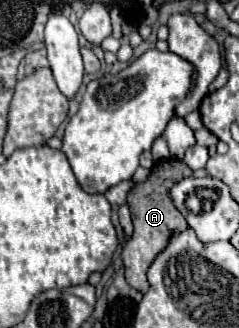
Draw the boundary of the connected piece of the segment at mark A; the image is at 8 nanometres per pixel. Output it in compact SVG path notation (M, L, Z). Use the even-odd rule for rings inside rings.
M176 158L158 162L150 176L140 182L134 184L130 194L128 194L128 206L132 212L132 222L134 222L134 234L130 236L130 240L124 244L122 248L122 262L124 262L124 274L126 274L126 282L136 288L138 292L146 292L148 290L148 280L146 280L146 272L150 268L150 264L154 262L154 258L158 256L158 252L164 250L164 246L168 244L168 238L174 232L186 230L186 218L182 218L182 214L178 212L178 208L174 206L172 198L170 198L170 190L184 178L192 176L192 170L182 164Z

